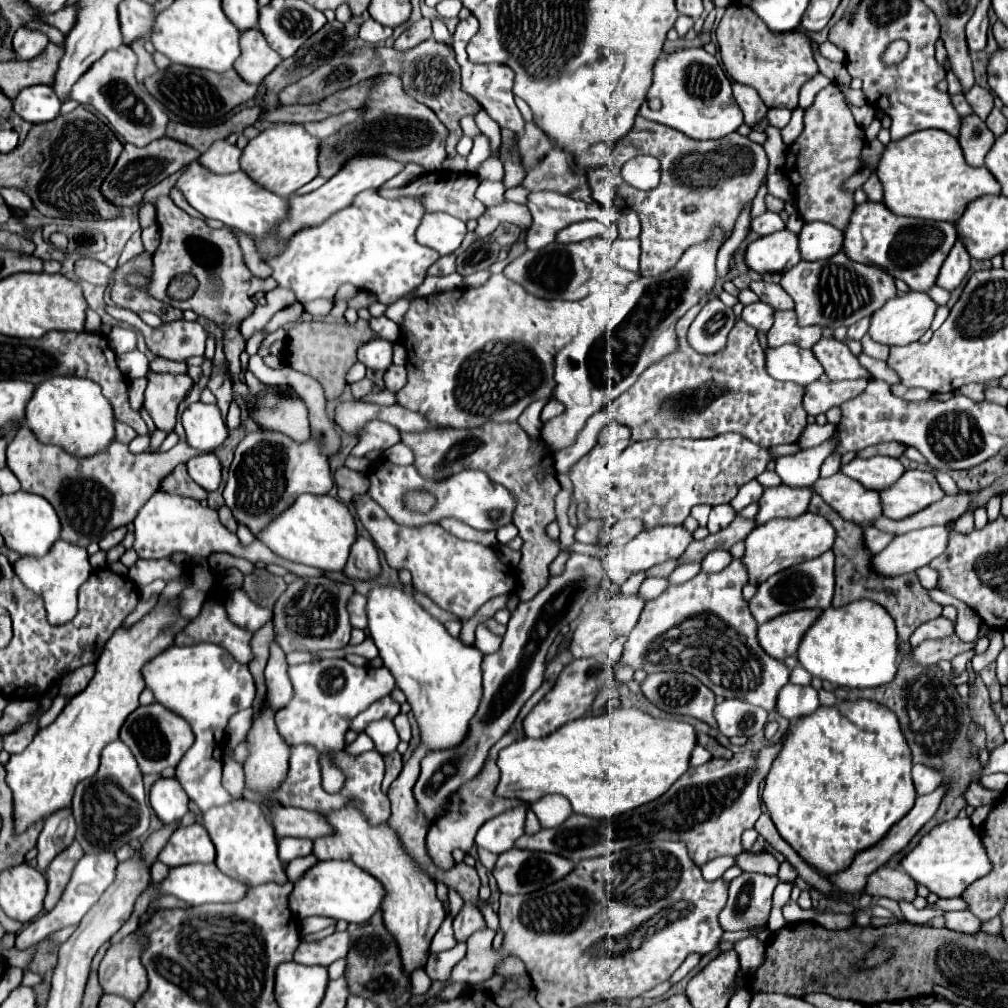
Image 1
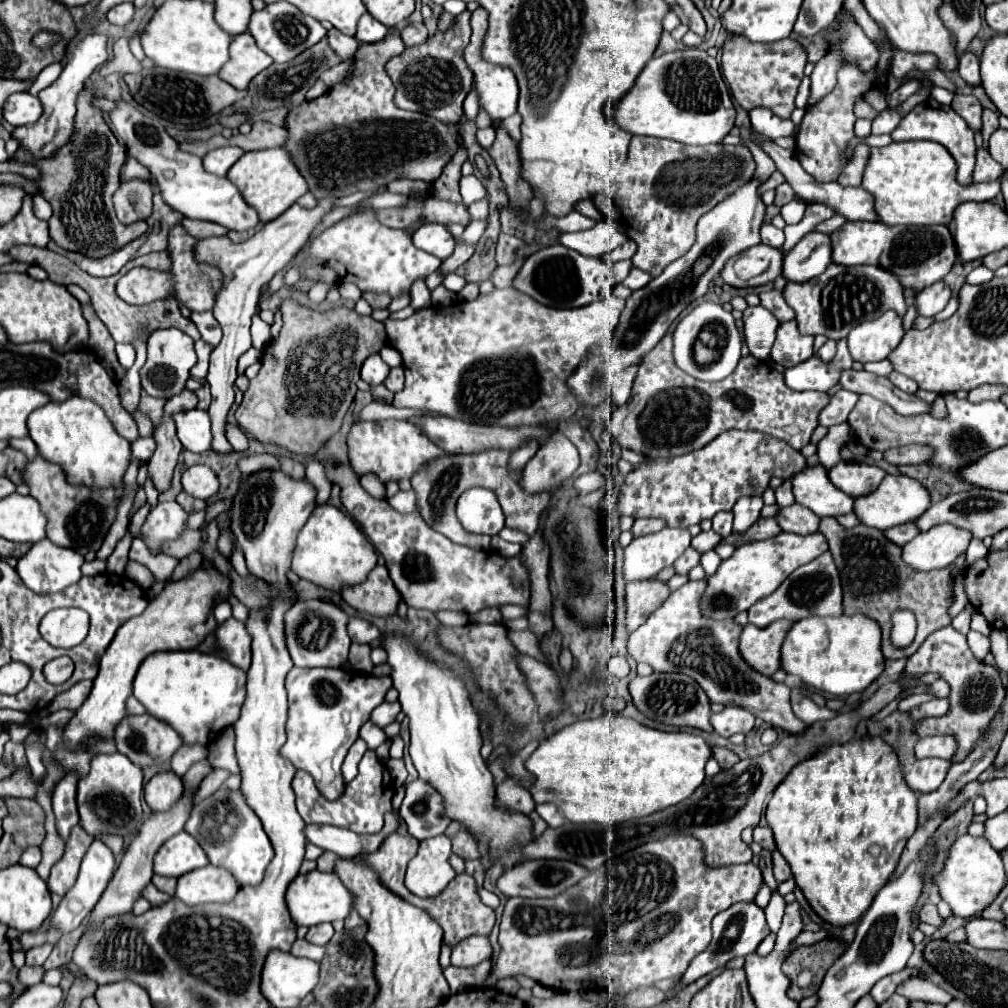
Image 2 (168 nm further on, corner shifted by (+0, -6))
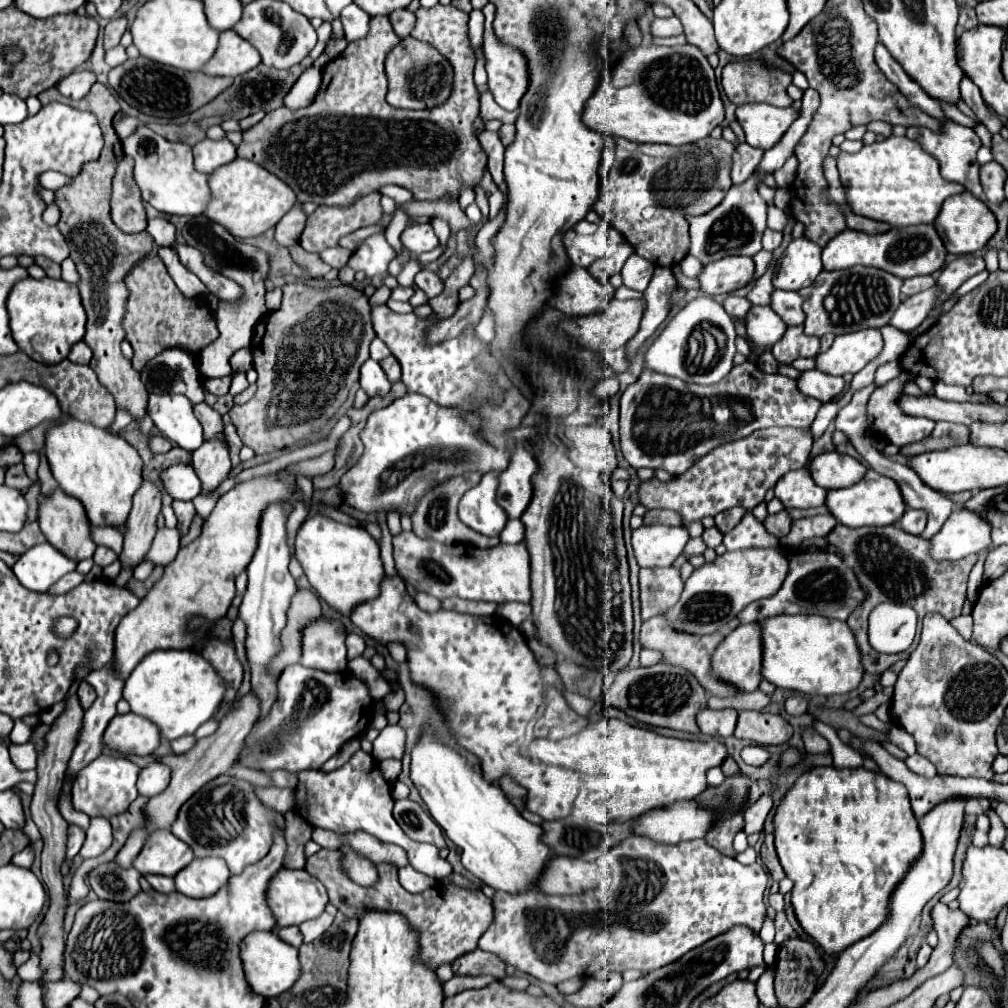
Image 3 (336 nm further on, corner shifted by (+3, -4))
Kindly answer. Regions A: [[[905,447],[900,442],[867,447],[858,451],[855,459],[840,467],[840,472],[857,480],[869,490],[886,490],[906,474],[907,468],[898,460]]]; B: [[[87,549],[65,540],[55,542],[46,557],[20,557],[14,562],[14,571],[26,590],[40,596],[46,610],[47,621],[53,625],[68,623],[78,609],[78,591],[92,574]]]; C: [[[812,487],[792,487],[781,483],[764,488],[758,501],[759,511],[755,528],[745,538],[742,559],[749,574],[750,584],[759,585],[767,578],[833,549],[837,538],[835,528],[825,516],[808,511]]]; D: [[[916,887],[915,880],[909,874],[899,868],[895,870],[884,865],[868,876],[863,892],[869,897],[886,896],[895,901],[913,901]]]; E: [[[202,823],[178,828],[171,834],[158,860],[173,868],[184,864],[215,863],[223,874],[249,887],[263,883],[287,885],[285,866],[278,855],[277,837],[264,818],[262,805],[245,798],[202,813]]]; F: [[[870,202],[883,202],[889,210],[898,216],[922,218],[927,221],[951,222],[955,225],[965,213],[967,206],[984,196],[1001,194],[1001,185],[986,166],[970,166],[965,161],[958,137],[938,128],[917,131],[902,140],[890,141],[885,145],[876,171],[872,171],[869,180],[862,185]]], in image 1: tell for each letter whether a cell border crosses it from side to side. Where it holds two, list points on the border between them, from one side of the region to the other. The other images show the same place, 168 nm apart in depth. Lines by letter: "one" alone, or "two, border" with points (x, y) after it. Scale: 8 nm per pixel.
A: two, border (857, 457), (865, 458), (880, 454), (898, 458)
B: one
C: two, border (808, 511), (794, 517), (774, 518), (756, 525)
D: one
E: two, border (202, 823), (201, 825), (206, 830), (214, 846), (214, 862)
F: two, border (876, 171), (877, 177), (882, 183), (883, 201)

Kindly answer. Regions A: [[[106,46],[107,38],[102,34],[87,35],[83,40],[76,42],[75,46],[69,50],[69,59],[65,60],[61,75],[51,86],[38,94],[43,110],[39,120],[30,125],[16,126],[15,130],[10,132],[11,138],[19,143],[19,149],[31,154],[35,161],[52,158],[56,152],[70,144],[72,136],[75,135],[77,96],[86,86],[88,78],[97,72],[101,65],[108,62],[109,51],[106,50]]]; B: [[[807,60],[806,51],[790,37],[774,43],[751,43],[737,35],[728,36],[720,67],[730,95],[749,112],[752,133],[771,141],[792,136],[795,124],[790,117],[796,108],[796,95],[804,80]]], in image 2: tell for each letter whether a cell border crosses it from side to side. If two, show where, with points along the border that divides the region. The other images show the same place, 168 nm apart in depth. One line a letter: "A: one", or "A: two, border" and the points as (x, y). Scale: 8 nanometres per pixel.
A: one
B: two, border (747, 110), (758, 106), (766, 107), (776, 115), (789, 119)

